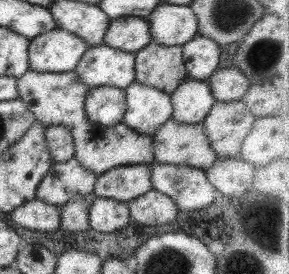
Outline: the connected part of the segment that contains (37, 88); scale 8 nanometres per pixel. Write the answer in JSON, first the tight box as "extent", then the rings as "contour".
{"extent":[16,69,154,176],"contour":[[[29,69],[16,77],[16,89],[18,98],[26,104],[36,120],[44,127],[59,125],[64,126],[70,132],[73,140],[74,159],[96,176],[103,174],[108,168],[128,164],[151,165],[154,162],[152,137],[128,129],[123,126],[122,122],[117,126],[117,140],[109,140],[111,144],[105,144],[107,138],[104,138],[103,135],[94,135],[100,127],[89,121],[84,111],[84,100],[89,88],[81,82],[75,72],[47,73]]]}

